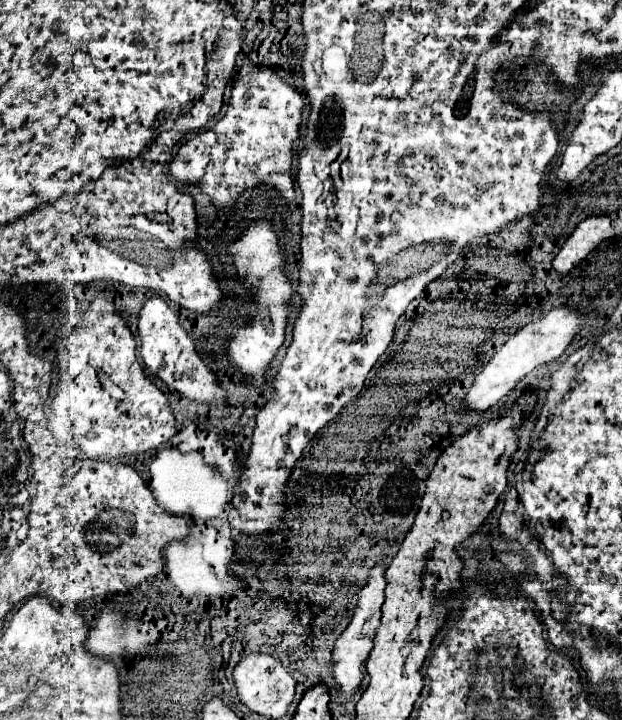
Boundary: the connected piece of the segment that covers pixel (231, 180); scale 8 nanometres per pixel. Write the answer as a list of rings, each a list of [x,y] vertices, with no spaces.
[[[273,73],[273,79],[255,79],[255,77],[237,77],[233,81],[227,113],[223,119],[219,119],[211,129],[197,133],[193,139],[185,141],[175,159],[171,161],[171,175],[183,183],[199,185],[205,193],[211,195],[213,203],[225,211],[231,209],[231,203],[245,187],[255,187],[259,183],[267,183],[277,187],[281,193],[283,204],[290,204],[296,199],[293,191],[293,179],[291,179],[291,163],[293,163],[293,143],[299,137],[299,123],[301,123],[301,109],[303,109],[303,97],[301,93],[279,79]]]

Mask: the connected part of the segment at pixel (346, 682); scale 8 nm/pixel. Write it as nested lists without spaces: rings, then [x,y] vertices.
[[[377,563],[369,569],[369,577],[367,577],[367,585],[361,587],[359,601],[357,601],[357,609],[347,625],[347,629],[339,635],[339,639],[335,641],[335,649],[333,649],[333,675],[339,687],[339,697],[341,701],[351,699],[351,695],[355,693],[355,689],[361,685],[363,681],[363,673],[361,667],[369,657],[371,651],[371,639],[375,635],[375,627],[379,627],[379,615],[381,615],[381,605],[383,605],[383,589],[385,589],[385,563]]]

